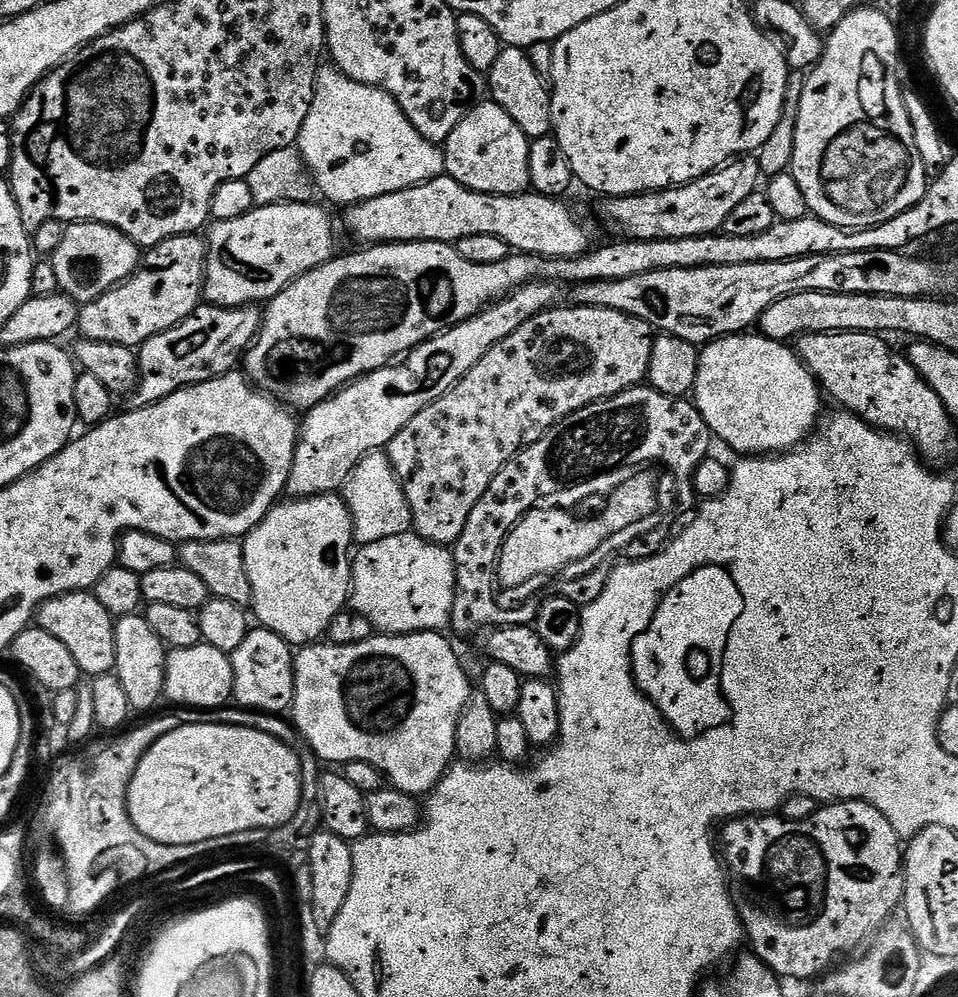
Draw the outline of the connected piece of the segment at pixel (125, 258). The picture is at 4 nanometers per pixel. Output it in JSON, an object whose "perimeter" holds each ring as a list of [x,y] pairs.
{"perimeter":[[[70,224],[65,227],[62,243],[50,259],[60,292],[82,305],[117,288],[137,271],[142,264],[142,249],[129,236],[105,224]]]}

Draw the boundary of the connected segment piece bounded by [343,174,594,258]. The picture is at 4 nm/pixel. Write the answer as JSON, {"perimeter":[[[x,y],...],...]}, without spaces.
{"perimeter":[[[445,174],[413,188],[353,204],[343,212],[349,234],[356,240],[365,240],[363,243],[368,246],[385,242],[408,244],[412,240],[455,245],[456,241],[474,234],[490,234],[502,238],[516,254],[549,258],[581,256],[593,247],[592,234],[576,217],[575,210],[564,203],[568,202],[531,190],[517,196],[475,192]]]}

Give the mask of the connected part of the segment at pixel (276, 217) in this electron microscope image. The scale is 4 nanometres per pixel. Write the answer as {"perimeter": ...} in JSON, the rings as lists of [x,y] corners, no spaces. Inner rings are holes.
{"perimeter":[[[316,202],[261,204],[253,207],[252,211],[242,214],[242,218],[215,221],[207,229],[206,243],[208,265],[204,271],[203,299],[220,308],[256,306],[261,302],[273,300],[282,289],[294,283],[299,276],[333,259],[337,251],[336,228],[332,225],[332,216],[326,209],[319,208]]]}

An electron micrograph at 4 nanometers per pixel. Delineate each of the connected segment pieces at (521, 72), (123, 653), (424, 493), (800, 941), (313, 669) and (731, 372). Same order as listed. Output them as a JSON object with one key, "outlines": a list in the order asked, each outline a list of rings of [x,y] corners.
{"outlines":[[[[511,46],[501,47],[498,62],[486,73],[486,88],[492,91],[491,103],[502,106],[514,122],[518,122],[518,130],[526,134],[529,141],[549,135],[552,130],[552,94],[545,77],[534,70],[534,62],[530,62],[527,51]]],[[[133,614],[122,616],[116,620],[116,633],[114,634],[114,654],[116,667],[114,675],[118,682],[122,682],[122,690],[126,690],[126,702],[133,713],[151,713],[159,700],[164,696],[164,683],[166,682],[166,662],[169,649],[154,634],[150,627],[147,615]]],[[[553,306],[538,313],[534,318],[522,322],[522,326],[518,326],[518,330],[514,330],[514,334],[502,338],[502,342],[494,345],[454,387],[446,390],[446,394],[442,394],[442,398],[430,402],[430,406],[426,406],[426,410],[418,410],[418,414],[414,414],[414,418],[410,418],[410,422],[406,422],[406,426],[402,426],[402,430],[388,443],[386,451],[394,466],[394,474],[400,480],[402,490],[406,494],[406,500],[410,502],[413,529],[416,535],[426,542],[445,546],[455,545],[456,539],[460,537],[466,526],[466,518],[470,518],[470,510],[474,510],[474,506],[478,506],[482,494],[486,494],[486,490],[490,490],[490,482],[494,482],[497,474],[517,454],[534,442],[538,442],[538,438],[546,435],[559,420],[566,419],[570,414],[574,414],[594,402],[608,400],[611,396],[622,394],[626,390],[643,385],[647,381],[654,329],[646,322],[642,322],[642,318],[634,318],[622,314],[618,310],[606,310],[605,308],[560,307]]],[[[842,800],[817,807],[811,820],[785,820],[779,814],[741,816],[727,821],[719,829],[718,844],[722,849],[722,863],[728,873],[736,906],[740,909],[740,921],[744,923],[747,943],[752,943],[751,951],[759,956],[767,968],[772,969],[781,978],[789,976],[792,980],[812,980],[816,975],[819,977],[821,974],[827,973],[837,963],[836,956],[847,957],[849,954],[855,953],[861,946],[867,945],[876,933],[889,923],[888,915],[895,908],[897,911],[901,907],[904,894],[902,837],[894,830],[894,826],[890,826],[888,819],[874,806],[867,804],[865,800]]],[[[411,632],[405,636],[389,636],[387,634],[374,634],[366,642],[358,642],[358,646],[338,646],[337,644],[330,644],[327,642],[313,642],[307,646],[301,647],[299,651],[295,653],[294,663],[296,666],[296,689],[294,690],[294,698],[292,699],[292,706],[290,709],[291,719],[294,721],[297,733],[302,737],[303,743],[307,747],[311,748],[315,752],[318,760],[323,762],[325,765],[328,763],[328,766],[343,766],[349,764],[352,760],[354,762],[366,762],[370,766],[374,766],[379,772],[381,777],[391,787],[394,787],[399,790],[399,792],[405,792],[407,796],[415,796],[417,798],[427,797],[428,793],[436,787],[436,783],[443,778],[444,773],[448,771],[450,765],[453,763],[454,757],[456,756],[456,731],[458,730],[458,718],[462,714],[462,710],[466,706],[468,701],[468,694],[470,691],[470,685],[468,685],[468,676],[464,673],[464,668],[460,665],[460,660],[456,657],[456,652],[452,649],[452,644],[450,641],[444,637],[444,634],[440,632]]],[[[737,334],[705,344],[700,352],[694,403],[713,437],[719,443],[721,440],[729,444],[741,457],[783,454],[799,448],[821,423],[820,396],[822,389],[808,367],[787,343],[779,340],[767,340],[759,334]]]]}

